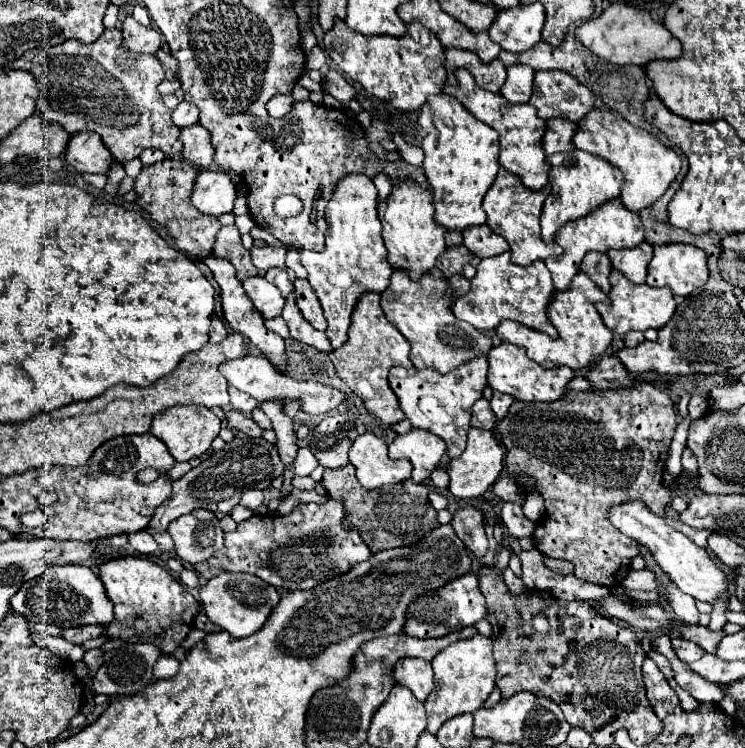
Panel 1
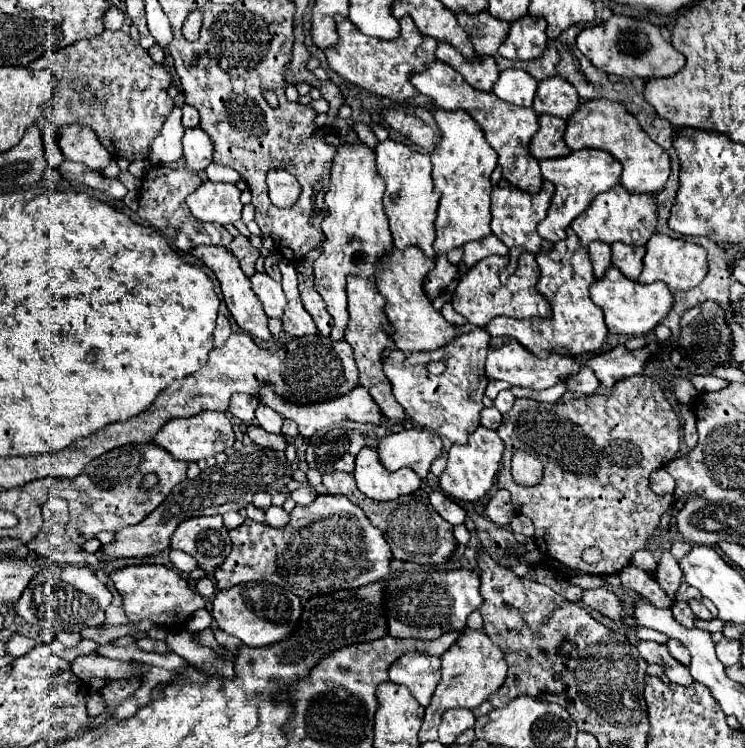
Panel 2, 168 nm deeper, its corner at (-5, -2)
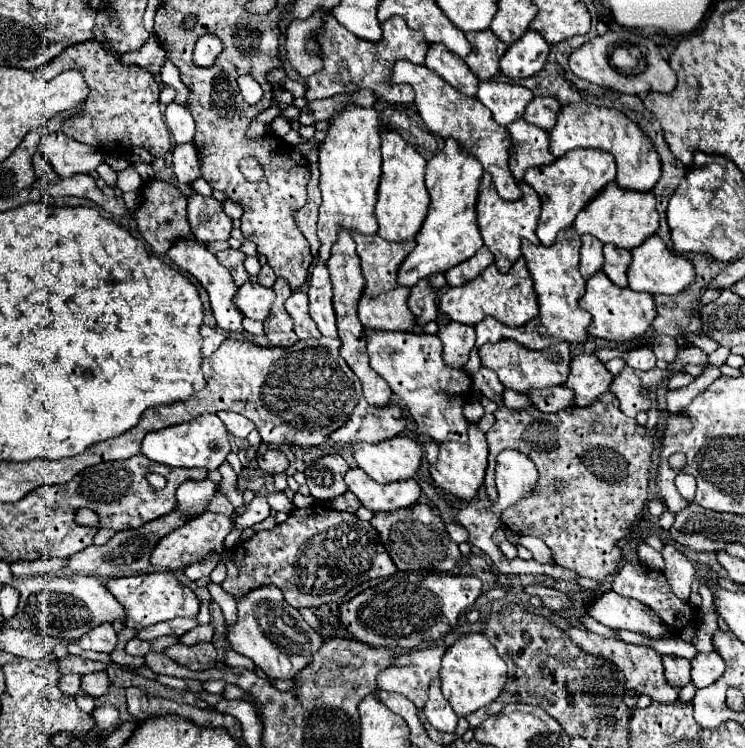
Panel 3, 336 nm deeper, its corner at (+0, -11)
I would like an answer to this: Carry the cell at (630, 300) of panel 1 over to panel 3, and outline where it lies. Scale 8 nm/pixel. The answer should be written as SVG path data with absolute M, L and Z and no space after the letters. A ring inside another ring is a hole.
M602 271L588 277L586 293L580 299L580 307L592 315L592 323L588 325L588 335L600 337L606 341L634 341L644 337L646 329L656 317L656 305L650 293L632 291L630 287L616 287Z

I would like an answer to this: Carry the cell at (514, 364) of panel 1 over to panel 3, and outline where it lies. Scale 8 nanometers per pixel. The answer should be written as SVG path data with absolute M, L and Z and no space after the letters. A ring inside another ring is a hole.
M502 339L498 343L486 343L478 349L478 355L486 367L492 367L492 371L498 373L504 387L526 391L526 389L544 389L552 385L562 385L568 377L568 365L570 365L570 345L568 343L556 343L542 351L532 351L522 347L520 343L514 343L512 339Z

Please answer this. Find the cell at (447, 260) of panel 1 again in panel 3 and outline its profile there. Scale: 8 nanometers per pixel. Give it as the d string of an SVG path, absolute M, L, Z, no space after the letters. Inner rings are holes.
M424 279L424 283L418 283L416 287L410 289L408 295L408 309L414 313L416 323L422 327L428 321L434 321L438 315L438 307L436 307L436 293L430 289L428 279Z

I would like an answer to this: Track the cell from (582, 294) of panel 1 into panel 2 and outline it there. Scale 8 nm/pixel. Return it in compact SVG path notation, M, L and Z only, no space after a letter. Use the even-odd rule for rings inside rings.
M567 230L567 238L553 244L553 250L549 254L537 254L537 264L541 268L537 288L551 304L553 318L497 318L493 324L487 326L487 332L491 336L517 338L517 342L523 344L537 358L547 358L549 354L567 354L571 358L581 358L585 354L597 352L603 346L609 330L605 326L601 308L595 306L589 298L589 288L595 282L595 274L591 268L591 260L587 256L587 248L583 248L579 244L579 238L571 234L571 230Z

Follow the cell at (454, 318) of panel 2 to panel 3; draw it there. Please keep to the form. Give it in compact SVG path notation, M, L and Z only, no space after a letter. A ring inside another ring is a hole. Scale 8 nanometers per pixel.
M448 323L440 329L438 337L442 339L444 363L448 367L464 367L476 343L474 327L462 323Z

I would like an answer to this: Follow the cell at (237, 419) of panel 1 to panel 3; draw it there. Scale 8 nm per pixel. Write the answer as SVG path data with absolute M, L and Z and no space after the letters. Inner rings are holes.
M268 449L264 455L258 459L258 467L266 473L284 473L288 469L288 457L280 449Z

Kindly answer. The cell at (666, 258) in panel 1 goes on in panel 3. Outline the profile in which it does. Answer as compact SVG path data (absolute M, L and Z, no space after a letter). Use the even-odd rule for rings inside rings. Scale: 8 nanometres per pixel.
M652 235L648 237L640 247L634 247L632 251L632 263L628 265L628 287L634 291L646 291L646 293L666 293L674 295L684 291L690 283L694 283L694 267L688 259L672 253L666 243L658 237Z

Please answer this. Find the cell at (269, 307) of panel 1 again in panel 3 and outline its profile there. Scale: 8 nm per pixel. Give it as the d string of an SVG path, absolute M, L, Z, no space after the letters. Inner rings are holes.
M244 283L236 295L234 305L244 317L264 321L268 317L268 311L272 307L272 289L264 287L260 283Z

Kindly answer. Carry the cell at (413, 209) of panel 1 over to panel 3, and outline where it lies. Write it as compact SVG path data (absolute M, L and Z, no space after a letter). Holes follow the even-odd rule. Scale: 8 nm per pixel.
M382 131L382 179L378 187L378 199L374 205L374 217L378 221L378 235L386 241L402 243L406 239L414 239L416 231L420 231L420 223L424 221L424 211L428 211L428 191L424 187L424 167L426 159L408 145L396 131Z

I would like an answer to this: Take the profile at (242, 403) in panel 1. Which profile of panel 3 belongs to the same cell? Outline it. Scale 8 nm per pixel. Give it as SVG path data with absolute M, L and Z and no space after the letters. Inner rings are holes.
M220 411L218 417L224 421L226 429L230 435L238 437L238 439L246 439L246 435L254 429L254 423L238 413L230 413L230 411Z

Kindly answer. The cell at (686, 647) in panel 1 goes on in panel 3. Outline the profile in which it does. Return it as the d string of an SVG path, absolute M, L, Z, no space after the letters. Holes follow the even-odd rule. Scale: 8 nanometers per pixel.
M664 655L664 669L666 669L666 679L672 687L684 687L690 683L690 661L684 657L672 657Z

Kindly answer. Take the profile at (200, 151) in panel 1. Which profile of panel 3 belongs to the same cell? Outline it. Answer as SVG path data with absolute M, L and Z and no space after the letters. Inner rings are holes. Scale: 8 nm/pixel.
M192 143L176 145L172 151L172 171L180 183L194 183L200 175L198 153Z

